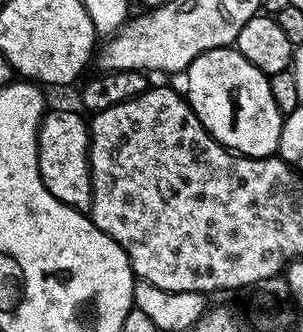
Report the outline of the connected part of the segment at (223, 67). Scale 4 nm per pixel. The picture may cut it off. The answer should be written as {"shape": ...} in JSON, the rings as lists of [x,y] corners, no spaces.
{"shape":[[[221,46],[215,50],[204,52],[192,60],[192,64],[184,71],[186,90],[184,97],[196,112],[200,124],[209,134],[225,146],[226,149],[242,154],[246,158],[268,158],[278,154],[280,132],[282,131],[282,113],[276,108],[276,100],[272,100],[270,79],[260,68],[256,68],[236,48]]]}

